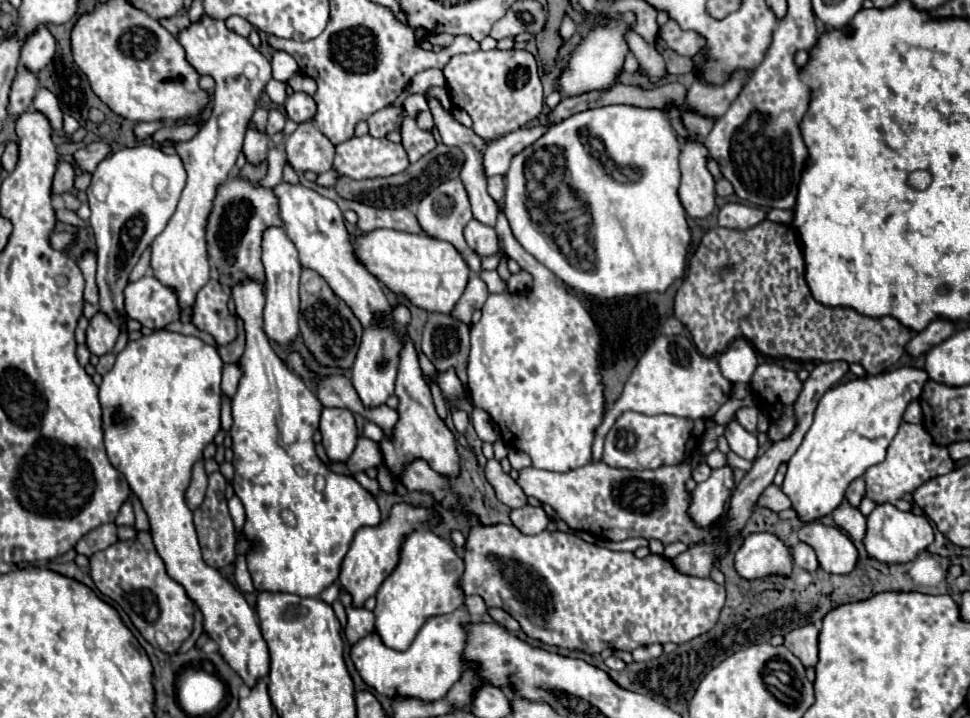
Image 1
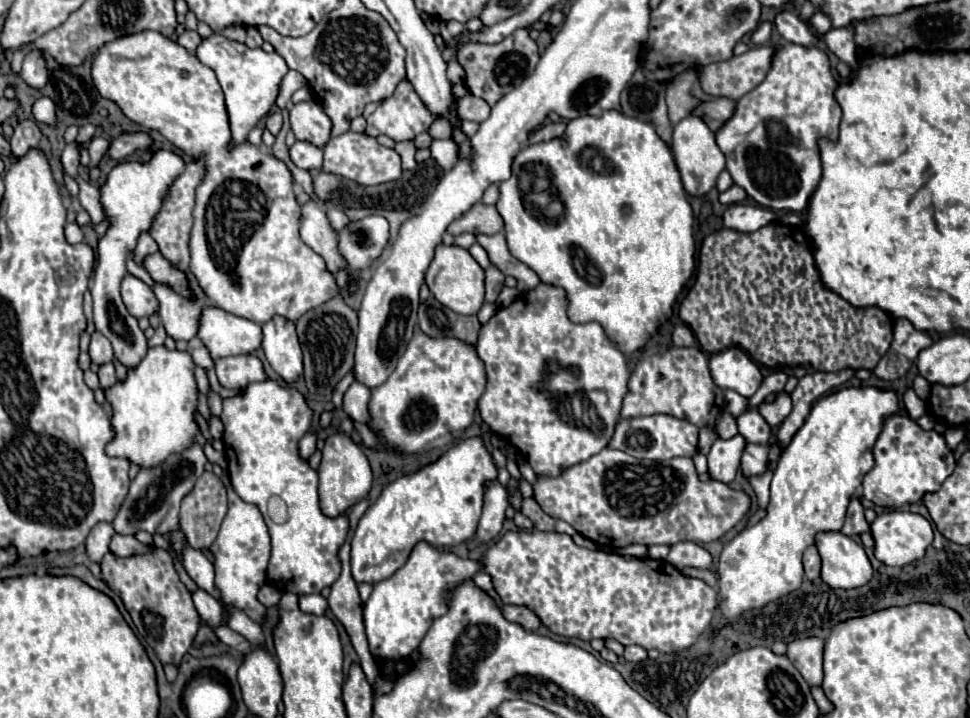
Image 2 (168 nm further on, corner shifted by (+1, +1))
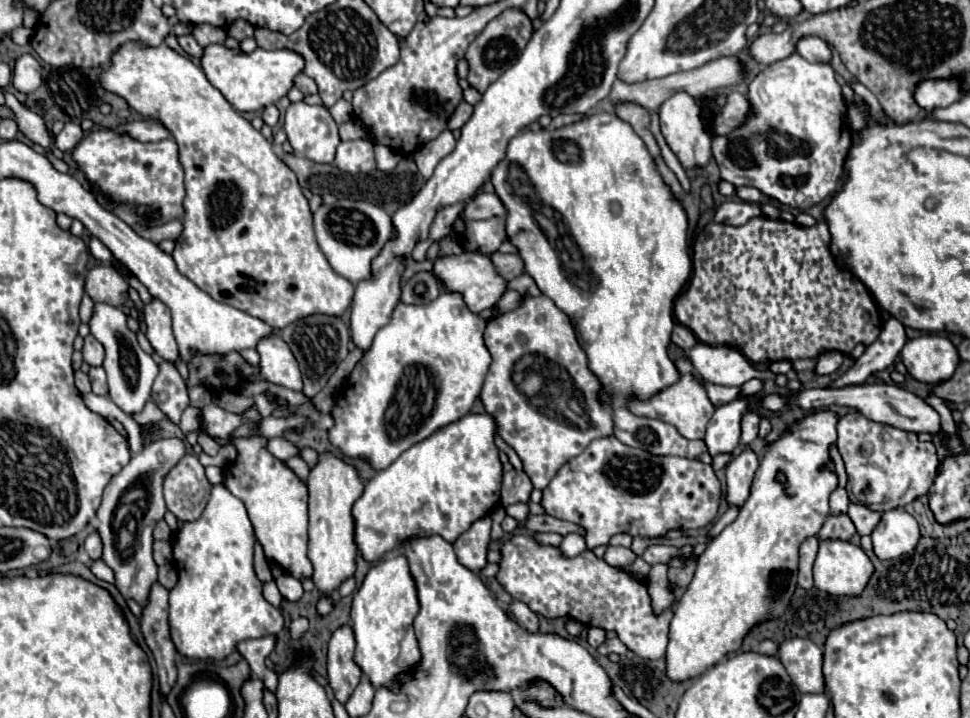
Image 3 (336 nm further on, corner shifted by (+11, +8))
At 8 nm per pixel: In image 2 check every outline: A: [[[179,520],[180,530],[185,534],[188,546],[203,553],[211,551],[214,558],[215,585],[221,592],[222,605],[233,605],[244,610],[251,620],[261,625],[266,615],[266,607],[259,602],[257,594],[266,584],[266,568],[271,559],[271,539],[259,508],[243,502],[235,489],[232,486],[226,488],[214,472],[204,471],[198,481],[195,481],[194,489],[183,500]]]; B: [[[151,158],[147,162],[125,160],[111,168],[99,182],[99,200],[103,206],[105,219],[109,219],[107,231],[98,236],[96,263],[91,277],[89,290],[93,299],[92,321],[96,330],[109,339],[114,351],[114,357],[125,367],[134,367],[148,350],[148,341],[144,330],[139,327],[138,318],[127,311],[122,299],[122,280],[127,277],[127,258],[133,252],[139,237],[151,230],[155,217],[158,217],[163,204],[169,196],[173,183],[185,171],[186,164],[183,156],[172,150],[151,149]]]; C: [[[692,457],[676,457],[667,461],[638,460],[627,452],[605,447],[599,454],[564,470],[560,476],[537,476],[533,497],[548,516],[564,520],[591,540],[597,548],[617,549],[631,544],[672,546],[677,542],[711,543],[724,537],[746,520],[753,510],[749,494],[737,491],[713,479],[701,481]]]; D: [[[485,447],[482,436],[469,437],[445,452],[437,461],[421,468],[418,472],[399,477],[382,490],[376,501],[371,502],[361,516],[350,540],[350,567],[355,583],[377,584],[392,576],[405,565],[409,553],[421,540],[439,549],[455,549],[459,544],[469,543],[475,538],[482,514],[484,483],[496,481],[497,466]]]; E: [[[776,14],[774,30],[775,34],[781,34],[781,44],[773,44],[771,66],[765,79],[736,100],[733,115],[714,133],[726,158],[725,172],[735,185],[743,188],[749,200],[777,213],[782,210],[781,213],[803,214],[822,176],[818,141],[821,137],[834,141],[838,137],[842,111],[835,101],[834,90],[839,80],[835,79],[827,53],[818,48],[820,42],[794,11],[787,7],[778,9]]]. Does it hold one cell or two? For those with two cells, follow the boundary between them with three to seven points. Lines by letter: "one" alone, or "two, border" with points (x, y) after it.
A: two, border (226, 488), (227, 510), (210, 549)
B: one
C: one
D: one
E: two, border (781, 40), (798, 42), (805, 46), (817, 45)

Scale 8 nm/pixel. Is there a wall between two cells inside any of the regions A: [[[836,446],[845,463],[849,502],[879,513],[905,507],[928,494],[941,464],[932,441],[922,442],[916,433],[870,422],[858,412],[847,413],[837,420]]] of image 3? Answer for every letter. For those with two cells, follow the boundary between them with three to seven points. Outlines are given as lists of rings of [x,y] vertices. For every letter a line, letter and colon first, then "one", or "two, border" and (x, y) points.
A: one

